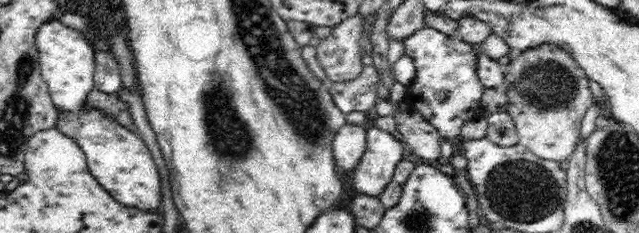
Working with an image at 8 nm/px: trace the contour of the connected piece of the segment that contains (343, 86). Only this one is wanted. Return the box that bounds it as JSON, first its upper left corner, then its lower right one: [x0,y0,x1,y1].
[328,65,380,113]

